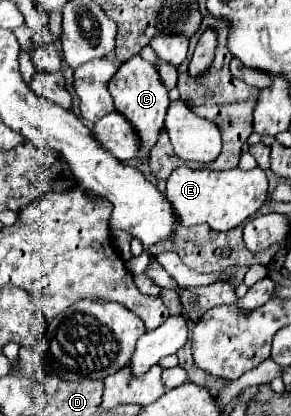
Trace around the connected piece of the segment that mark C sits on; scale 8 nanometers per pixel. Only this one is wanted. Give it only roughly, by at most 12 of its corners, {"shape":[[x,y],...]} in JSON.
{"shape":[[141,56],[111,78],[115,110],[147,156],[163,130],[169,92]]}

